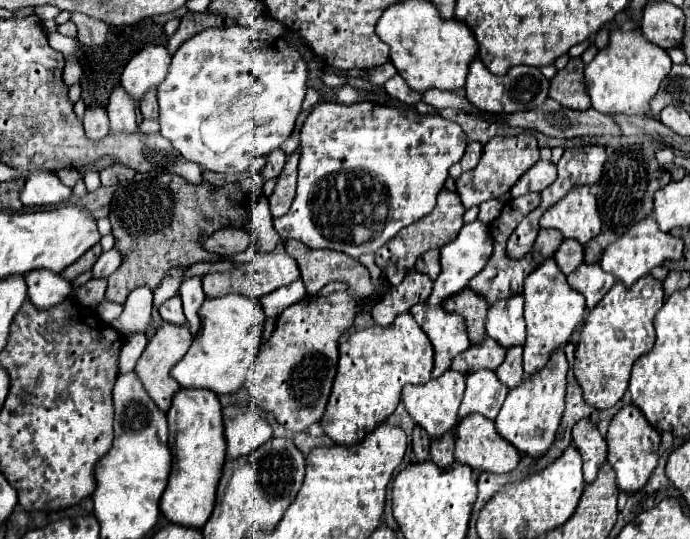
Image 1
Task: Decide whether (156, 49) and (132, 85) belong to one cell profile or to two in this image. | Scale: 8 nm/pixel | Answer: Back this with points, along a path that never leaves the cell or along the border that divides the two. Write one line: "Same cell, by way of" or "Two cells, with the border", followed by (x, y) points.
Same cell, by way of (143, 68)

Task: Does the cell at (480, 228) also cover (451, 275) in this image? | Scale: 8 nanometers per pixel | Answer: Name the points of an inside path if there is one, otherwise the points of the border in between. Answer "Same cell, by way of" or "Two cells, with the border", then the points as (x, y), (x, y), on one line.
Same cell, by way of (465, 263), (453, 269)

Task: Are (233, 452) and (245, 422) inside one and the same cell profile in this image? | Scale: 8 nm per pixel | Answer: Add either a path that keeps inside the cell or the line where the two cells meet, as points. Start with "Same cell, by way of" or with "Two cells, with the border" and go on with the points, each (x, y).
Same cell, by way of (233, 446)

